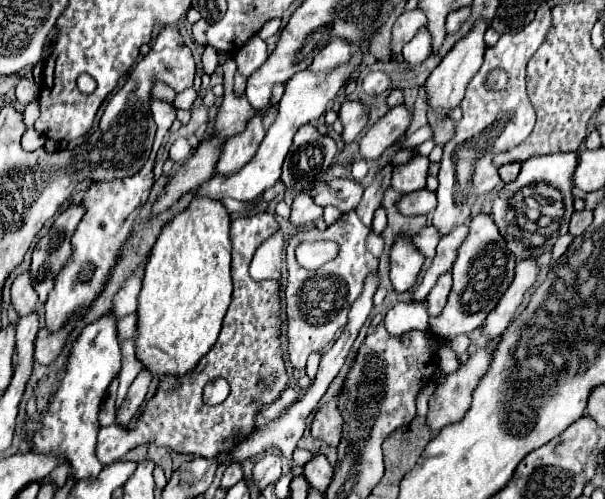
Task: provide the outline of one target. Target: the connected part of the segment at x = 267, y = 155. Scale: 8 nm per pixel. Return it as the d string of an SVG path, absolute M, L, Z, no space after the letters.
M370 40L362 42L362 46L358 50L354 50L354 58L350 60L350 64L346 66L338 66L334 70L326 70L326 74L310 74L308 70L294 74L288 82L286 82L286 90L282 100L278 102L278 112L276 118L272 122L272 126L268 128L264 140L258 146L258 152L254 154L254 158L240 168L238 172L232 172L228 176L216 174L210 182L206 182L198 194L210 196L214 200L224 200L224 198L234 198L240 202L250 202L256 196L260 196L264 190L268 190L270 186L274 186L274 182L280 180L280 172L282 172L282 162L292 146L292 138L296 134L296 130L304 124L312 124L316 122L324 112L328 102L338 94L338 90L344 86L344 82L350 78L350 74L354 74L354 70L360 66L362 62L362 52L366 52Z

